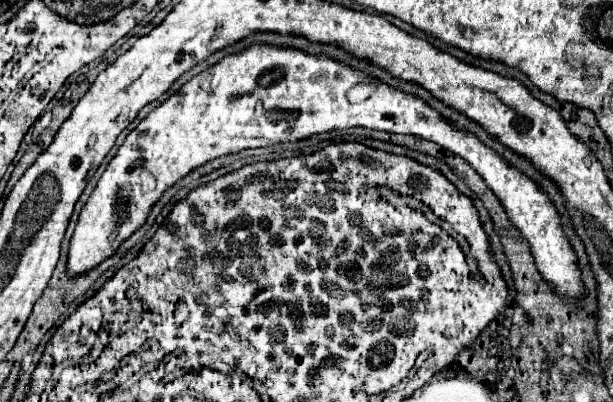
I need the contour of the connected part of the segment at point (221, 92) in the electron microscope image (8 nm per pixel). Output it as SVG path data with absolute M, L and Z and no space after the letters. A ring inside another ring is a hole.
M256 44L246 48L244 52L236 56L226 56L216 66L210 66L208 70L196 74L190 82L186 82L174 96L170 96L166 102L162 102L158 108L154 108L124 140L124 144L118 148L116 156L110 160L108 168L104 170L102 178L98 180L96 188L92 190L88 202L84 204L76 230L70 238L70 250L68 250L68 278L76 278L80 274L86 274L88 270L96 268L100 262L108 260L118 246L130 238L150 216L152 206L162 198L162 194L172 188L178 180L188 176L192 170L204 166L206 162L214 158L222 158L228 154L242 152L246 148L262 148L272 146L278 142L300 142L316 134L324 134L330 130L344 130L344 128L370 128L370 130L384 130L394 134L412 134L420 136L424 140L432 140L440 144L442 148L462 156L492 188L492 192L500 198L502 206L508 212L508 218L512 224L526 236L532 248L534 262L548 284L552 284L562 296L568 300L580 298L582 292L582 280L580 280L580 268L576 262L576 254L570 248L570 242L566 240L560 216L548 196L538 188L536 182L508 166L504 158L500 158L492 148L484 146L474 134L462 132L454 126L450 126L436 110L432 110L426 102L422 102L416 96L404 94L402 90L394 90L390 86L376 86L376 90L360 100L350 102L346 98L346 92L360 82L374 82L374 78L366 76L364 72L350 68L346 64L340 64L336 60L330 60L326 56L314 56L308 52L300 52L294 48L276 48L266 44Z

